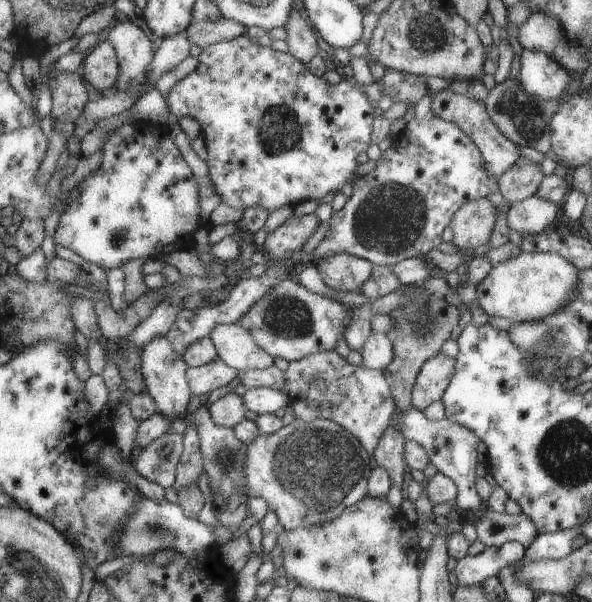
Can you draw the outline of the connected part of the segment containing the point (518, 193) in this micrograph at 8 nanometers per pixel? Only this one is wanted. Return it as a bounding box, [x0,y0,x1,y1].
[498,156,544,205]

